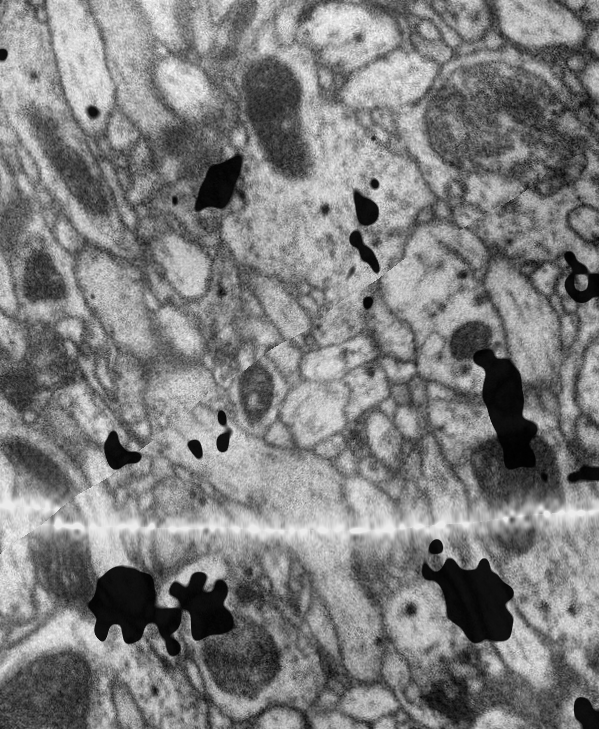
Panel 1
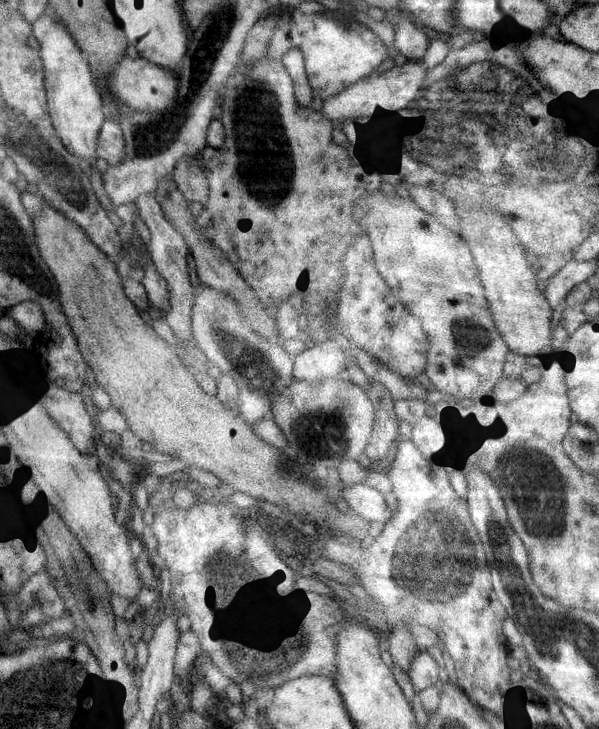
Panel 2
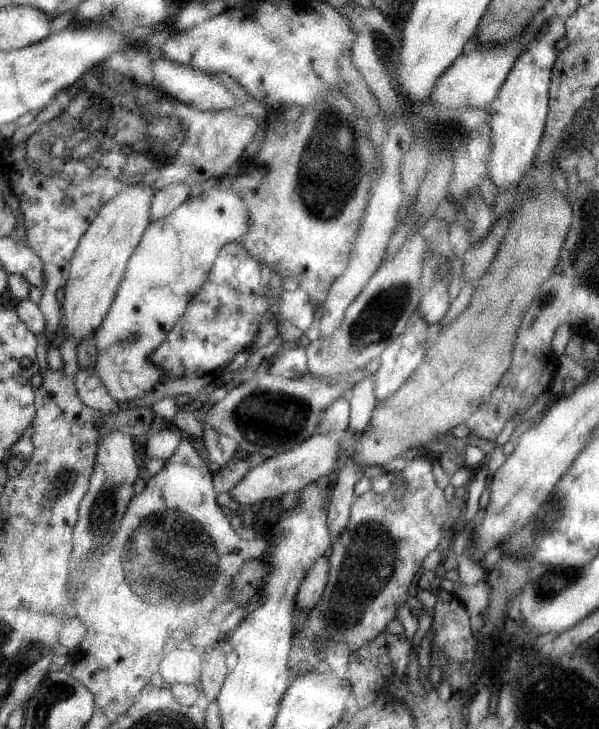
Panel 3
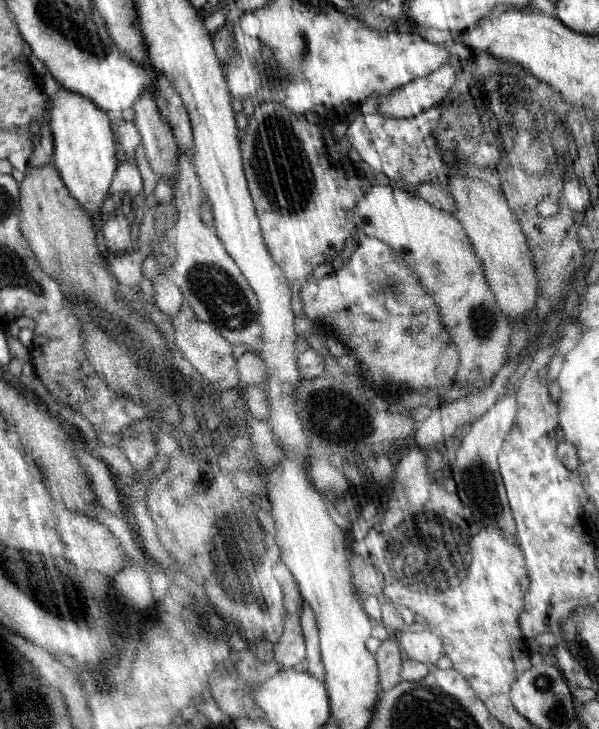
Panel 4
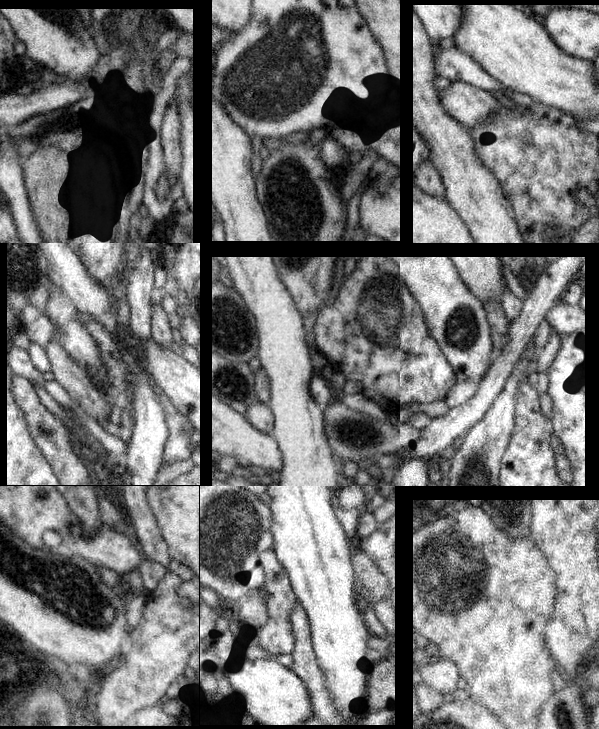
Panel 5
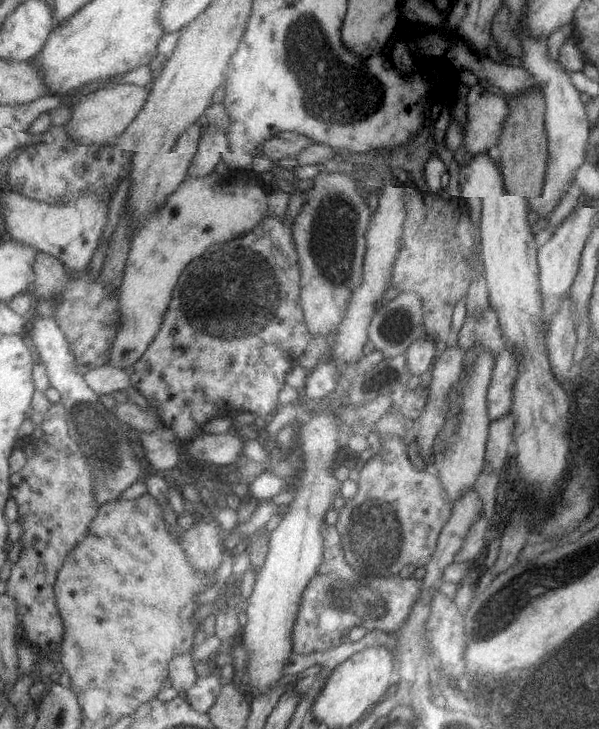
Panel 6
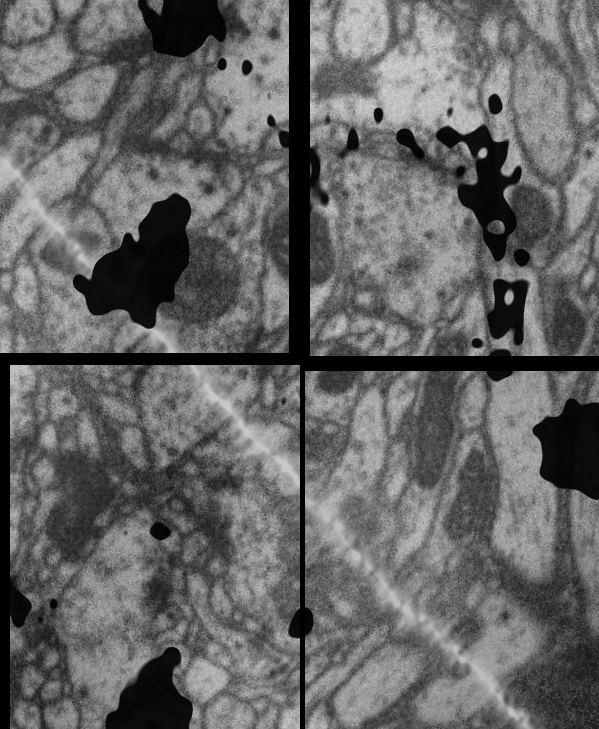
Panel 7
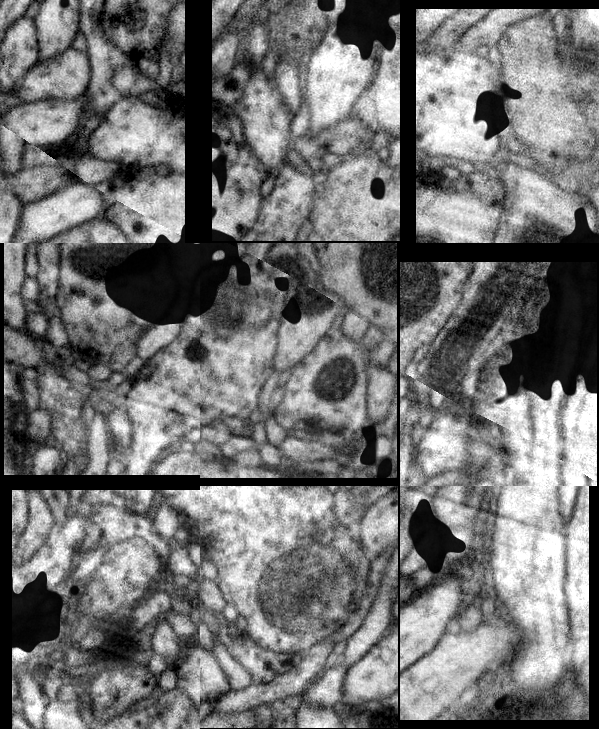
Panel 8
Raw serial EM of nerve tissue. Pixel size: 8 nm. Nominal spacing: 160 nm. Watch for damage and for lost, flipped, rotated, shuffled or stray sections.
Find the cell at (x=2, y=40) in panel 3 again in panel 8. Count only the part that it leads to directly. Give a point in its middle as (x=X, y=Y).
(x=20, y=51)

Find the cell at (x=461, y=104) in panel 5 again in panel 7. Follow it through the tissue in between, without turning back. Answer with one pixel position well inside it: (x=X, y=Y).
(x=85, y=97)

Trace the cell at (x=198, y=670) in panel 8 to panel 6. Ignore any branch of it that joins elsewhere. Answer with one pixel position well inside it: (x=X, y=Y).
(x=207, y=691)

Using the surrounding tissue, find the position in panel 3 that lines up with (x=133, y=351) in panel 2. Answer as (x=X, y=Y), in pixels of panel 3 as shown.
(x=464, y=350)

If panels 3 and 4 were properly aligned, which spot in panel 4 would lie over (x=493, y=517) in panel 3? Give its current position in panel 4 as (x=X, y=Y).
(x=94, y=510)

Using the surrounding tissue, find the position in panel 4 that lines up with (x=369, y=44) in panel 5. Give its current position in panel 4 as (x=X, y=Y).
(x=354, y=58)

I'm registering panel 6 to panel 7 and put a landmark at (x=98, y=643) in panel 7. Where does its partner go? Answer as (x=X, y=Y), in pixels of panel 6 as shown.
(x=96, y=643)

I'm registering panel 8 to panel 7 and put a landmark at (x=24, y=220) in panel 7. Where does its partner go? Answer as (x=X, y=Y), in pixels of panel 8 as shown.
(x=26, y=234)

